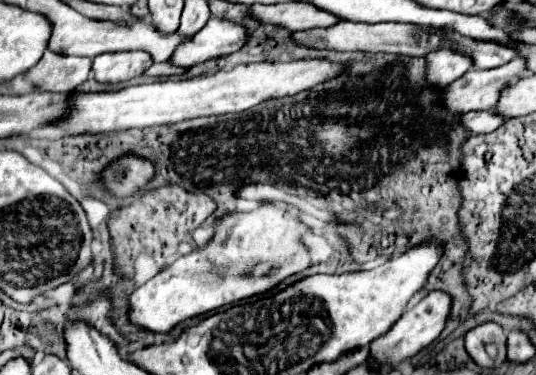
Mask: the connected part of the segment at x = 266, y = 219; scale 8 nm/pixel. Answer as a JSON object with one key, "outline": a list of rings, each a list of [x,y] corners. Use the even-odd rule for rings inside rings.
{"outline":[[[260,203],[254,211],[234,211],[222,215],[216,225],[216,233],[206,247],[194,249],[192,253],[176,259],[172,265],[166,265],[158,275],[128,297],[130,323],[146,331],[168,333],[186,319],[274,289],[286,279],[286,265],[302,265],[302,271],[312,265],[310,253],[302,245],[302,235],[308,231],[310,227],[304,221],[272,203]],[[262,261],[270,261],[274,265],[274,273],[260,279],[248,279],[244,275],[246,269]],[[214,267],[228,267],[228,271],[212,275]]]}

